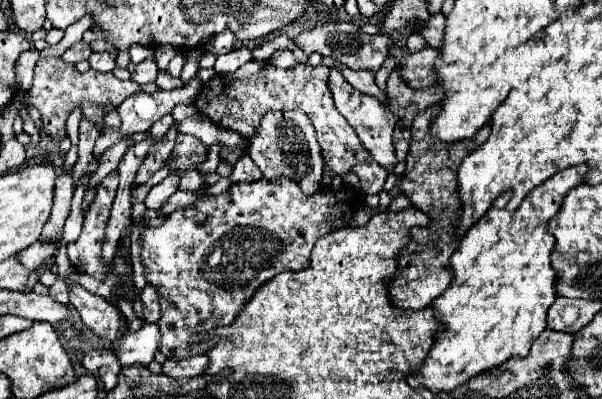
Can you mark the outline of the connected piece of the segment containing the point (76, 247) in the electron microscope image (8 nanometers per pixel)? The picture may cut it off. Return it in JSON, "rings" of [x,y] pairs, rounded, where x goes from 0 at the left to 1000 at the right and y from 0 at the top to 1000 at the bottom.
{"rings":[[[184,429],[171,459],[161,464],[158,474],[158,499],[154,509],[148,514],[148,524],[141,529],[141,549],[138,549],[138,579],[131,589],[128,604],[118,604],[111,609],[111,639],[115,639],[115,654],[118,664],[125,669],[128,684],[141,684],[154,699],[164,699],[171,704],[181,684],[188,684],[188,659],[184,659],[184,674],[174,674],[174,659],[171,659],[171,639],[168,639],[168,619],[174,609],[174,564],[181,554],[181,534],[184,534],[184,514],[188,514],[188,499],[191,499],[191,484],[194,484],[194,464],[198,464],[198,429]]]}

